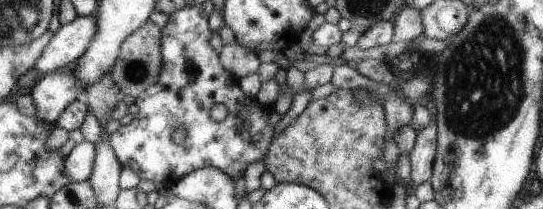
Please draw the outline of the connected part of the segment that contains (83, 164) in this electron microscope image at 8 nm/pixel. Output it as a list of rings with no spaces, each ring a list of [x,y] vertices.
[[[79,142],[63,162],[63,174],[71,181],[89,180],[93,174],[97,150],[92,142]]]

